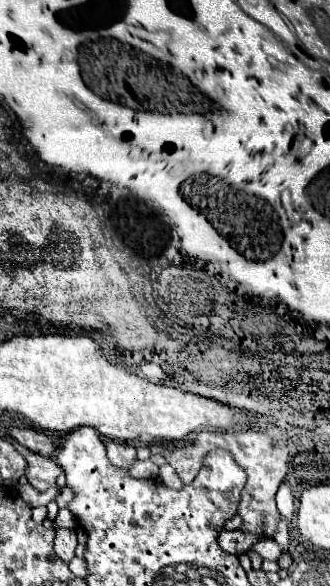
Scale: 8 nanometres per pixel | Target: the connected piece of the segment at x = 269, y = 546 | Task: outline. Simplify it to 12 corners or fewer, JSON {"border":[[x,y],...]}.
{"border":[[260,539],[248,553],[258,553],[262,559],[278,561],[282,555],[274,539]]}

